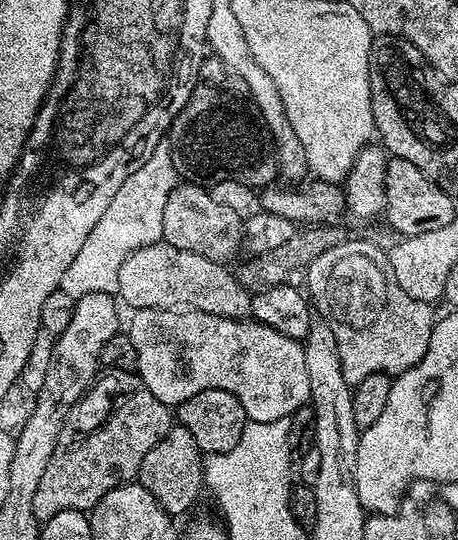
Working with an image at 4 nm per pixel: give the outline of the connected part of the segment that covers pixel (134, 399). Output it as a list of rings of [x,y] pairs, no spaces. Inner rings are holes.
[[[110,370],[99,375],[90,385],[89,390],[72,406],[68,418],[64,422],[64,430],[60,430],[60,438],[56,442],[56,450],[52,450],[52,459],[44,470],[44,478],[40,478],[40,486],[32,498],[32,510],[39,522],[52,518],[52,514],[60,514],[60,510],[80,510],[86,512],[95,508],[108,494],[108,490],[116,490],[122,484],[131,483],[140,470],[140,462],[144,462],[144,454],[167,436],[172,427],[171,409],[144,382],[130,370]]]

